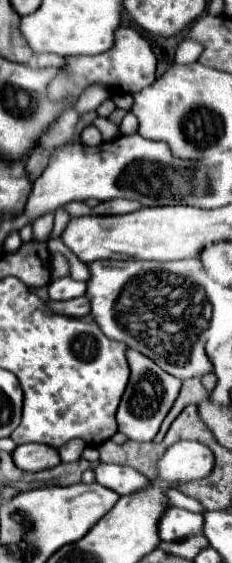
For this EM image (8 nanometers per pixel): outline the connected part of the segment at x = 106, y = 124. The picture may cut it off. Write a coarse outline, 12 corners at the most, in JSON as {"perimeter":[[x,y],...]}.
{"perimeter":[[97,117],[92,124],[104,142],[121,135],[119,126],[108,118]]}

